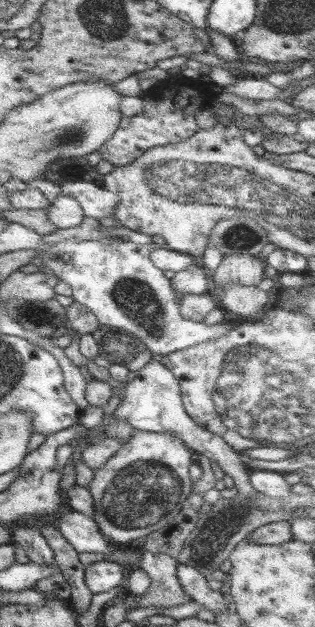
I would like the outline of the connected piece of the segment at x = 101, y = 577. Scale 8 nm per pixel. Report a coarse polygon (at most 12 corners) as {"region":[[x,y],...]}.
{"region":[[102,560],[85,565],[92,594],[124,584],[122,565]]}

